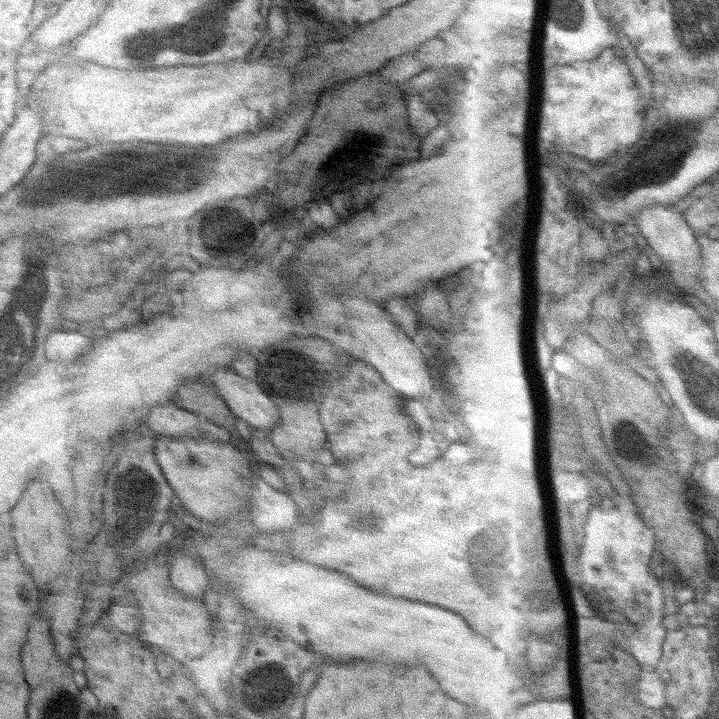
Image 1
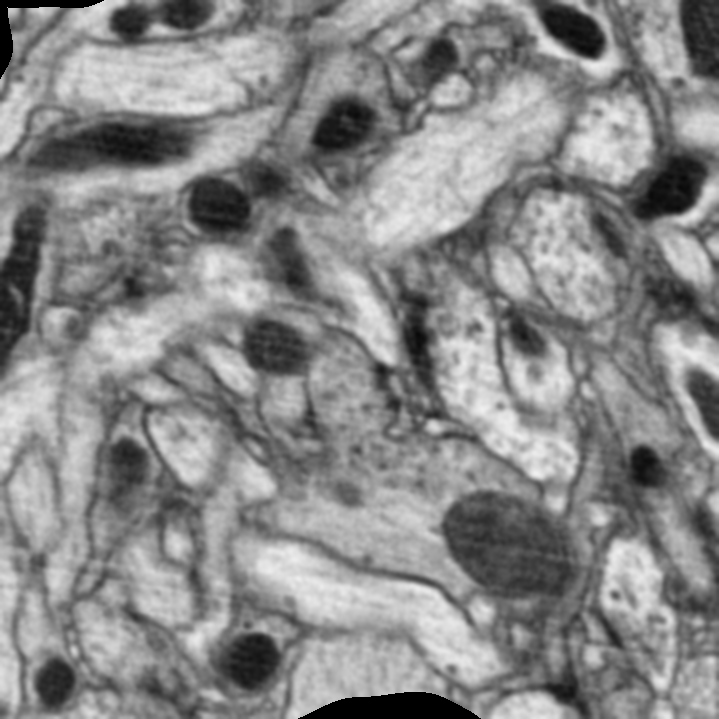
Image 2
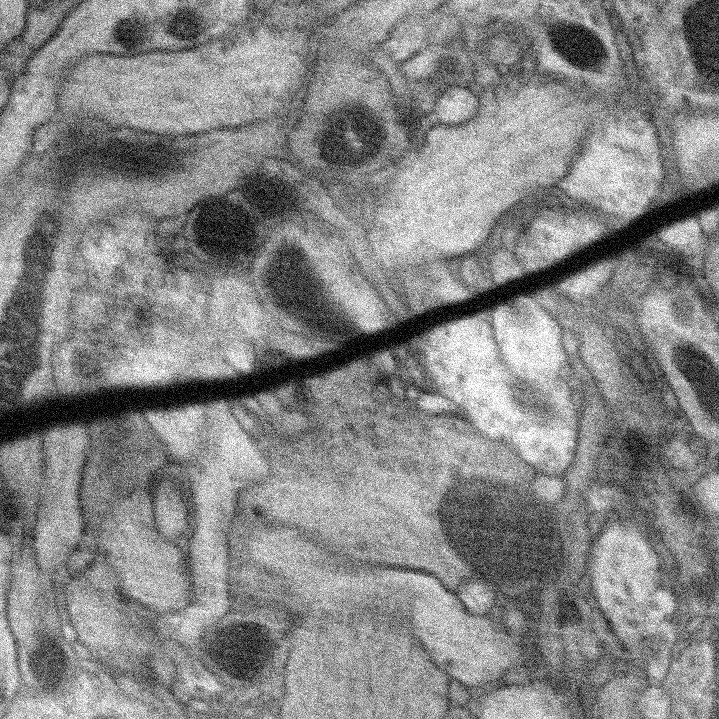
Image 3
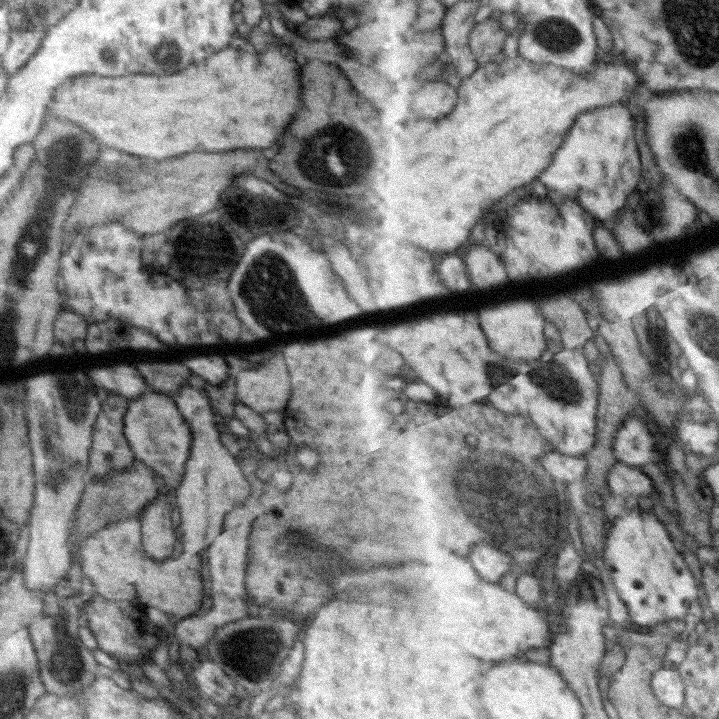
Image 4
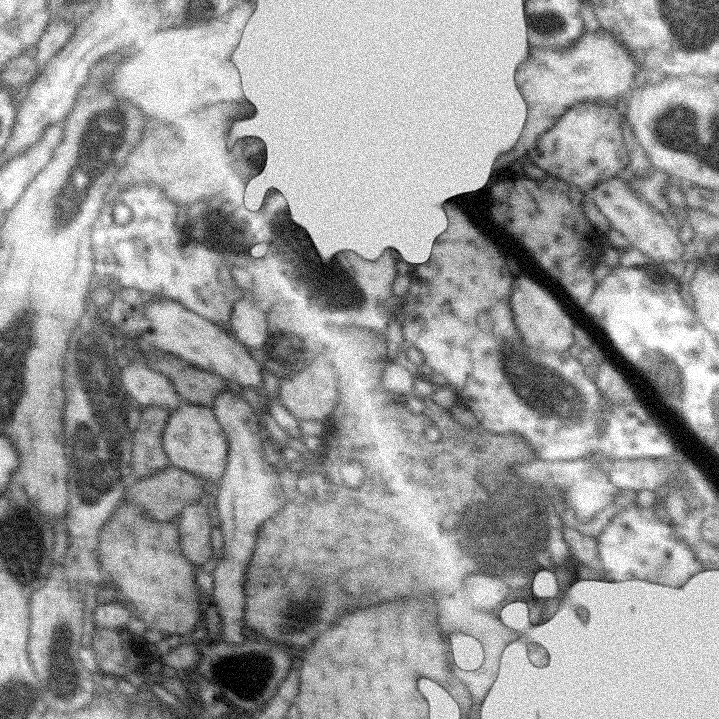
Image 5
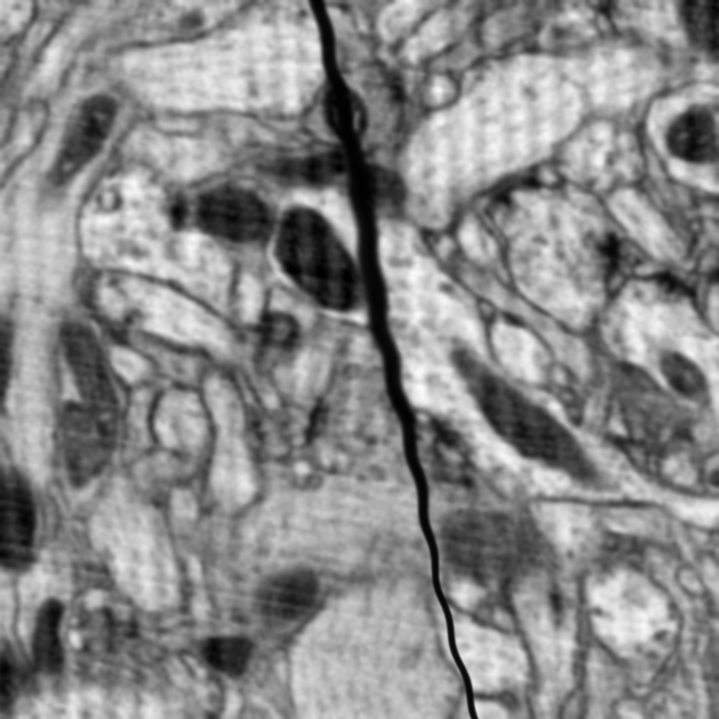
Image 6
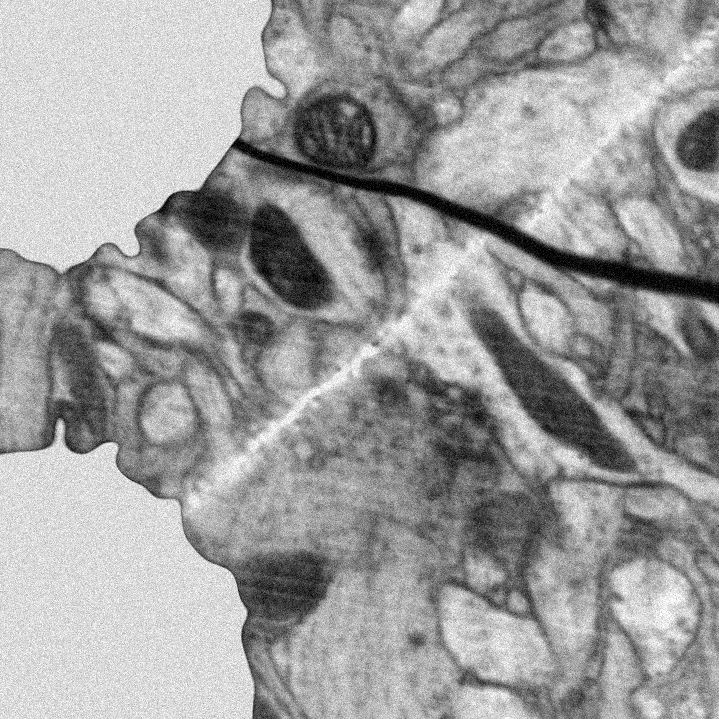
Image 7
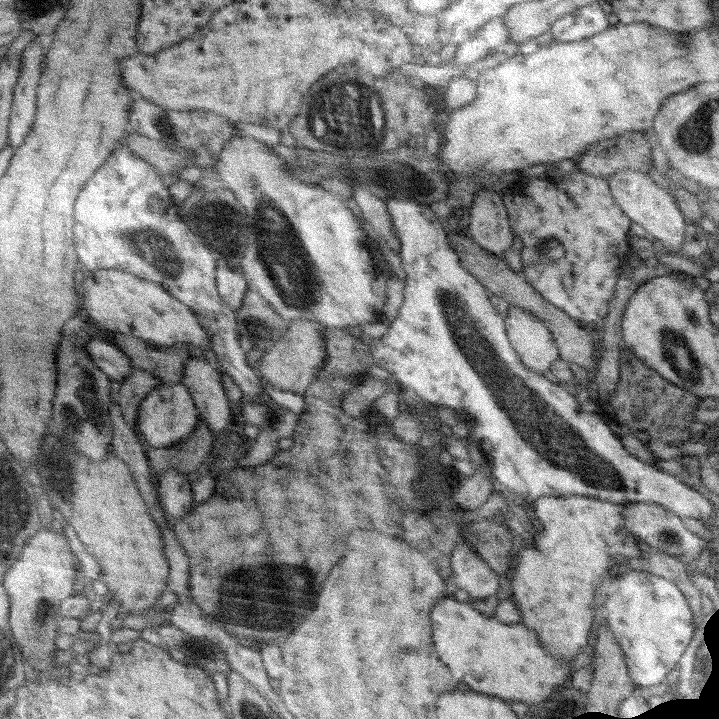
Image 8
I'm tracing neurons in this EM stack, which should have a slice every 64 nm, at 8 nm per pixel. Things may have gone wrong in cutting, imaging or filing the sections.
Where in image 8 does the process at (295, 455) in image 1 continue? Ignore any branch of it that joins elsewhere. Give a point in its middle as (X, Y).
(294, 365)

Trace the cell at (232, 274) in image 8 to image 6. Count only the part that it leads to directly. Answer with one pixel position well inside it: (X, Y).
(250, 298)

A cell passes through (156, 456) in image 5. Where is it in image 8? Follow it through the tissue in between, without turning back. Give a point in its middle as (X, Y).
(133, 391)

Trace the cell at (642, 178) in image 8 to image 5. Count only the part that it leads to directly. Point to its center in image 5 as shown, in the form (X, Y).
(645, 229)

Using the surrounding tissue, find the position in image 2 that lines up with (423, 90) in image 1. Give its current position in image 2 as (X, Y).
(403, 63)

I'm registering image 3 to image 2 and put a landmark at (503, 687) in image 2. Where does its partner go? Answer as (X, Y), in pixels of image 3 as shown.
(501, 680)

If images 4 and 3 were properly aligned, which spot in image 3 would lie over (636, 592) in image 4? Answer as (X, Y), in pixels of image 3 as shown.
(618, 608)

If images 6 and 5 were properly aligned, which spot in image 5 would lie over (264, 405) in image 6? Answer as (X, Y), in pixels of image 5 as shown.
(276, 418)

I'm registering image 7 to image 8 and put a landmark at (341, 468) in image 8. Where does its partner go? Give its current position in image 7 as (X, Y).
(352, 448)

